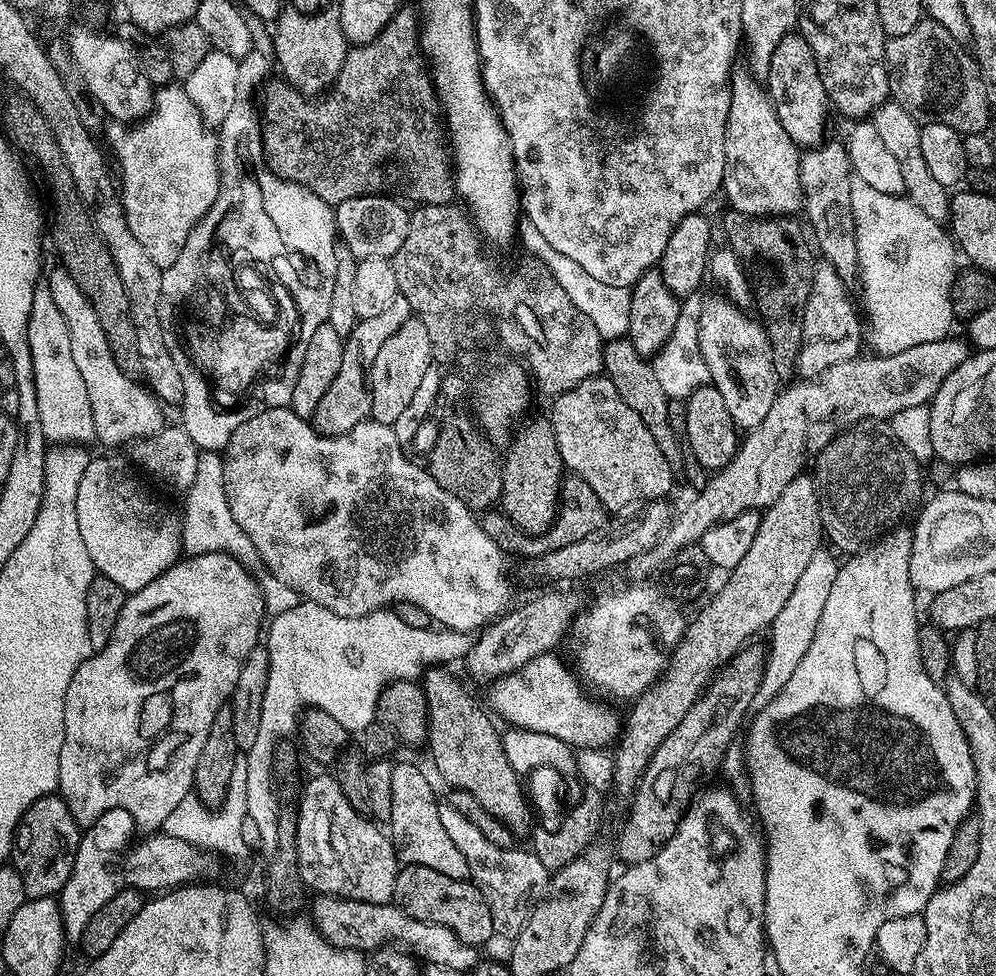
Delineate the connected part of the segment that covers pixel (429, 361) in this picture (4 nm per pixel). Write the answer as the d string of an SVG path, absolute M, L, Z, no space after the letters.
M415 318L402 322L396 333L386 338L386 342L382 342L368 371L368 393L372 403L371 419L389 426L398 422L398 417L405 412L406 406L410 406L410 401L418 391L426 370L430 370L433 366L432 343L426 326L422 326L422 322Z

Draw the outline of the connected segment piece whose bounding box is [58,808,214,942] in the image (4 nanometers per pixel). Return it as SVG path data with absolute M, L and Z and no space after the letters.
M121 808L106 810L106 814L83 829L74 870L70 870L70 878L66 878L66 886L58 894L65 941L78 942L86 930L86 922L122 890L139 888L145 894L156 894L199 881L212 868L213 853L167 834L145 835L141 844L120 852L131 842L132 832L130 814Z

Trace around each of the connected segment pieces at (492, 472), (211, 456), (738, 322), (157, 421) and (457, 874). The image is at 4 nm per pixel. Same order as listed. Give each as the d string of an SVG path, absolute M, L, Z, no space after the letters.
M441 375L438 400L441 405L445 404L444 425L432 444L432 453L428 456L426 467L438 482L438 486L454 494L454 498L458 498L466 507L473 510L488 510L499 501L502 494L502 464L498 456L496 460L496 452L487 440L489 437L474 423L473 413L471 416L463 408L467 396L468 384L462 377Z
M202 450L197 463L197 473L194 481L184 492L184 506L180 510L180 540L181 549L185 555L224 552L238 559L259 582L260 593L263 596L264 610L269 617L286 614L294 606L302 602L292 587L275 578L265 567L261 556L254 548L253 542L246 537L238 522L235 522L230 511L229 500L225 490L225 468L223 455L220 452Z
M717 294L713 300L708 300L701 306L700 322L695 327L700 357L706 362L711 383L718 390L718 394L722 394L722 402L726 402L726 410L730 410L730 418L736 423L737 429L751 430L759 426L762 418L766 418L770 406L774 406L778 395L778 377L763 325L755 319L752 321L744 311L741 305Z
M57 270L46 281L46 287L51 292L62 318L66 318L70 334L70 354L78 364L82 382L86 382L86 394L90 394L90 410L94 414L96 440L104 444L128 446L159 432L166 424L165 409L139 379L123 372L118 366L106 342L102 322L98 322L98 314L82 294L82 290L78 290L74 278L70 278L63 270Z
M393 763L390 774L390 818L386 824L390 829L390 839L397 861L401 865L430 866L430 870L438 870L450 878L469 879L465 855L446 834L439 818L439 808L436 792L432 789L427 774L418 765Z

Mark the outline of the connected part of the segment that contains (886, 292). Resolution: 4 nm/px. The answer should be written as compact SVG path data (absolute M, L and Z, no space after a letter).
M853 179L850 186L850 210L852 211L852 221L856 227L856 242L858 244L858 285L860 284L860 292L864 295L864 312L868 315L866 318L866 340L872 343L871 351L873 353L889 356L890 354L898 354L902 350L910 350L910 346L918 346L922 342L938 342L945 339L949 335L948 332L954 325L954 317L952 314L952 279L955 278L958 271L958 263L956 264L956 256L958 260L958 249L949 233L942 229L941 221L934 220L919 209L914 202L908 200L904 194L895 196L894 194L882 194L879 190L873 190L868 183L858 179Z

